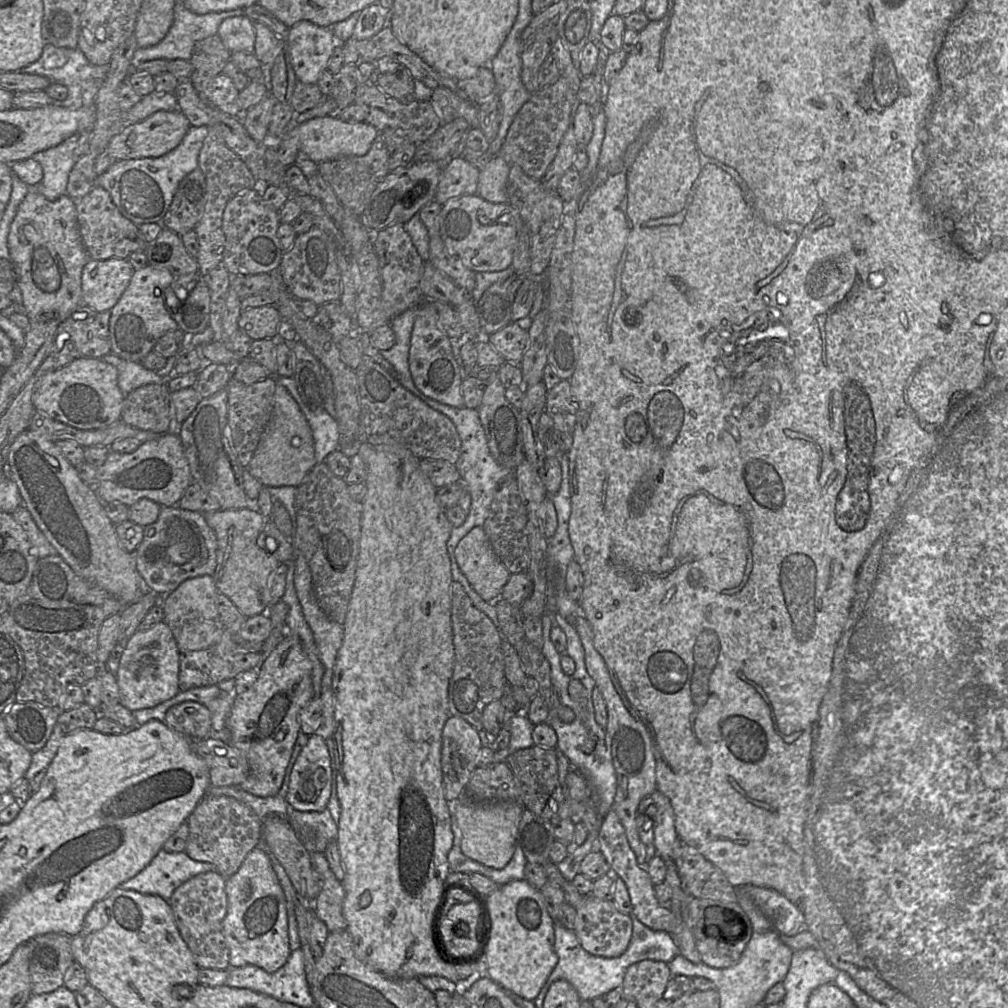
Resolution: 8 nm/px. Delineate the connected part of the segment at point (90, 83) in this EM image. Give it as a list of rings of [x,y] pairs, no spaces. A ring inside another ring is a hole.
[[[45,44],[41,57],[28,66],[20,68],[17,71],[10,72],[24,72],[28,74],[36,74],[45,76],[55,83],[64,85],[68,89],[67,98],[64,100],[54,101],[55,105],[78,109],[83,106],[92,105],[95,96],[103,83],[108,71],[108,64],[93,65],[91,64],[84,53],[78,48],[55,47],[52,44]]]

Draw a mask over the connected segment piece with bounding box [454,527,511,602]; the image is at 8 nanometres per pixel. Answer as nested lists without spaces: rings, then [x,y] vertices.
[[[473,527],[458,542],[454,555],[469,584],[484,601],[500,599],[511,573],[495,554],[483,527]]]

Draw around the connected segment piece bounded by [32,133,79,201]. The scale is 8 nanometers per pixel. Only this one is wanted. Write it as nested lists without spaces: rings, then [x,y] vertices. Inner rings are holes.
[[[78,133],[59,145],[35,153],[32,158],[41,164],[43,178],[33,185],[49,201],[66,194],[69,173],[75,164],[74,150],[78,145]]]

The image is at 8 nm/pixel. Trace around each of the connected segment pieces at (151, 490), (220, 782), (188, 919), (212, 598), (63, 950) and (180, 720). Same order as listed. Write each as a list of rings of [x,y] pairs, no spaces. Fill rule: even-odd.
[[[167,432],[154,440],[144,442],[132,453],[119,453],[109,450],[105,462],[96,469],[94,490],[104,503],[119,502],[130,507],[142,498],[148,498],[161,507],[178,504],[186,489],[193,483],[188,460],[183,445],[176,432]]]
[[[229,743],[224,744],[223,757],[209,753],[203,758],[209,768],[210,784],[214,787],[238,786],[247,776],[247,760],[237,748]]]
[[[217,871],[201,873],[178,886],[168,901],[180,936],[199,968],[229,968],[229,950],[223,935],[223,920],[227,912],[225,884],[226,878]]]
[[[204,575],[185,580],[173,592],[165,595],[165,601],[162,606],[164,612],[162,622],[169,627],[180,653],[204,650],[220,641],[225,628],[216,607],[218,593],[213,577]]]
[[[49,933],[30,943],[30,977],[33,995],[46,994],[63,986],[68,968],[74,962],[71,937]]]
[[[186,701],[171,707],[166,713],[164,723],[191,742],[200,742],[209,738],[211,712],[203,704]]]

